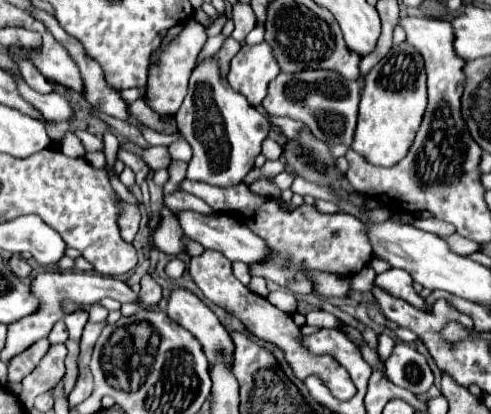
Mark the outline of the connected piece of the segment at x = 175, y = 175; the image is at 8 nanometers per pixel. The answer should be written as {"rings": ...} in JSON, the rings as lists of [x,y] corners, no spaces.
{"rings":[[[172,160],[171,165],[168,167],[169,179],[164,185],[163,193],[164,196],[171,194],[186,178],[186,171],[188,165],[184,161]]]}

